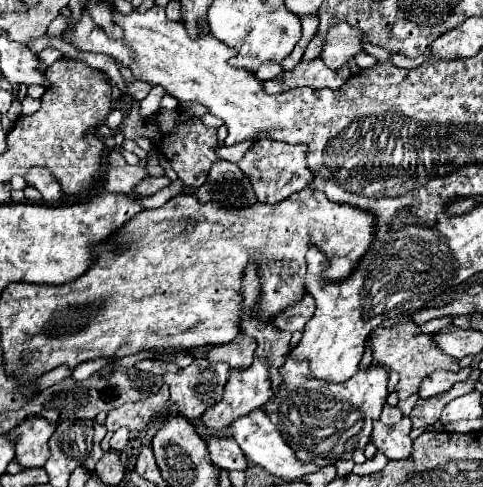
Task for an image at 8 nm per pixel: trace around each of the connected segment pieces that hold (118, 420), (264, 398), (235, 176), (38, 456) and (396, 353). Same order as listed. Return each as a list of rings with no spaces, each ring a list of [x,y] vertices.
[[[163,385],[165,389],[159,391],[159,395],[137,401],[137,403],[125,403],[123,407],[117,407],[107,413],[105,427],[107,431],[117,431],[119,427],[129,427],[131,431],[143,431],[153,415],[163,413],[163,409],[169,405],[169,387]]]
[[[255,357],[253,363],[245,369],[231,369],[229,371],[229,381],[225,385],[225,393],[223,399],[219,403],[215,403],[213,407],[209,407],[201,419],[207,427],[215,429],[215,431],[223,431],[229,427],[229,423],[233,419],[237,419],[239,415],[247,415],[249,411],[263,407],[263,403],[267,403],[273,397],[273,389],[271,389],[271,381],[269,381],[269,363],[263,357]]]
[[[215,161],[207,175],[205,185],[195,191],[195,197],[201,203],[217,201],[223,207],[251,207],[257,203],[257,197],[251,189],[251,181],[241,169],[235,169],[231,161]]]
[[[27,417],[21,425],[9,431],[9,435],[17,439],[15,449],[17,449],[17,461],[21,463],[23,469],[31,467],[43,467],[45,461],[49,459],[49,439],[55,433],[57,423],[49,423],[43,417]]]
[[[407,314],[404,320],[401,317],[401,323],[389,329],[377,329],[375,333],[369,335],[371,341],[371,349],[373,349],[373,361],[385,369],[393,369],[399,373],[399,383],[397,383],[397,395],[399,399],[407,399],[413,393],[419,391],[419,383],[431,375],[437,369],[447,369],[447,371],[459,371],[459,359],[443,355],[443,351],[439,351],[439,347],[435,347],[431,335],[423,335],[417,333],[417,324]]]

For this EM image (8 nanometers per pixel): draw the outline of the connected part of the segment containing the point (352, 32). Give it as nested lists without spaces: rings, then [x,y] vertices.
[[[341,23],[339,27],[333,27],[331,33],[327,33],[327,43],[323,47],[321,59],[327,63],[327,67],[341,69],[343,63],[349,63],[357,53],[363,51],[363,45],[363,31]]]

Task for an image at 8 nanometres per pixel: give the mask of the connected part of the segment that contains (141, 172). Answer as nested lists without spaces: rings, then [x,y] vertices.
[[[139,163],[139,165],[125,165],[125,167],[117,167],[117,169],[109,169],[105,173],[105,189],[109,193],[125,193],[131,195],[135,191],[135,185],[147,177],[147,163]]]

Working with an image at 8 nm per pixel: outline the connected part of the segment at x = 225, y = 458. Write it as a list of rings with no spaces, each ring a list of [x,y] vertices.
[[[213,435],[207,439],[207,449],[211,453],[211,461],[221,469],[245,469],[247,459],[233,437],[229,435]]]

